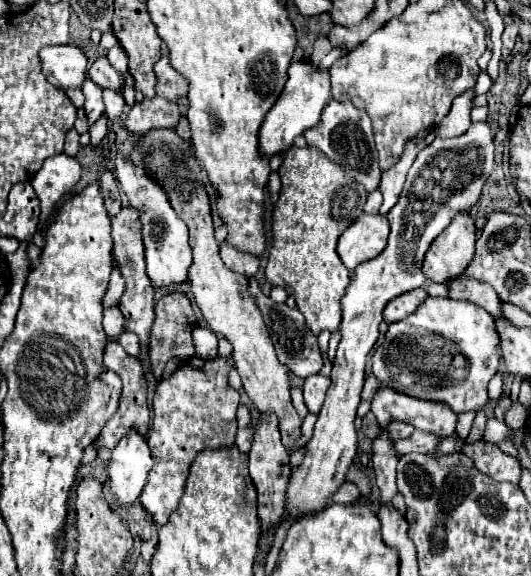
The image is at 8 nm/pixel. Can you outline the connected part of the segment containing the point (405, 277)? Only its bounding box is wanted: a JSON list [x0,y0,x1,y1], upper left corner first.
[284,122,494,518]

